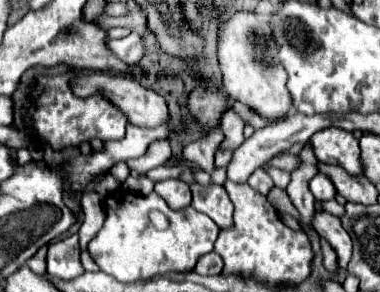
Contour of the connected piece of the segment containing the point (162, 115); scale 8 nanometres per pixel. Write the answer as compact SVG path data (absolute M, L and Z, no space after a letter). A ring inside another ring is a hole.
M74 71L72 79L70 79L70 89L86 99L92 97L96 93L104 95L112 105L116 105L122 115L128 119L128 123L132 125L140 125L140 127L158 127L164 121L168 121L168 111L166 111L166 101L164 97L160 97L158 93L142 87L138 81L122 77L122 75L114 75L108 71L94 71L94 73L82 73L82 71Z

